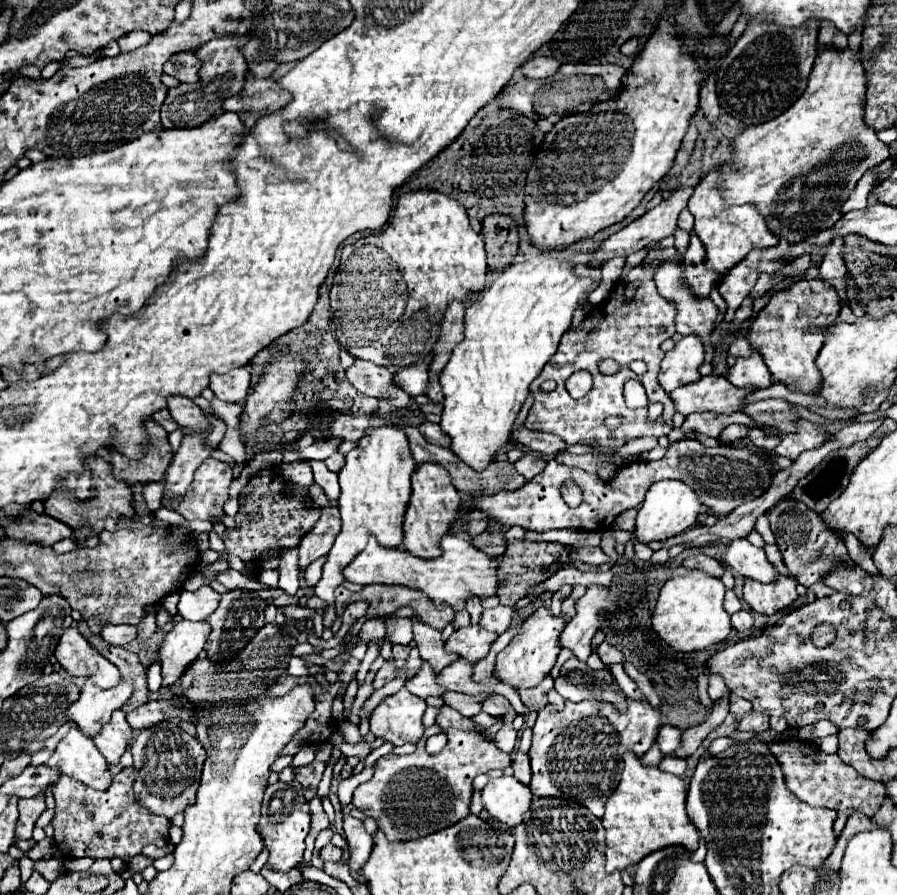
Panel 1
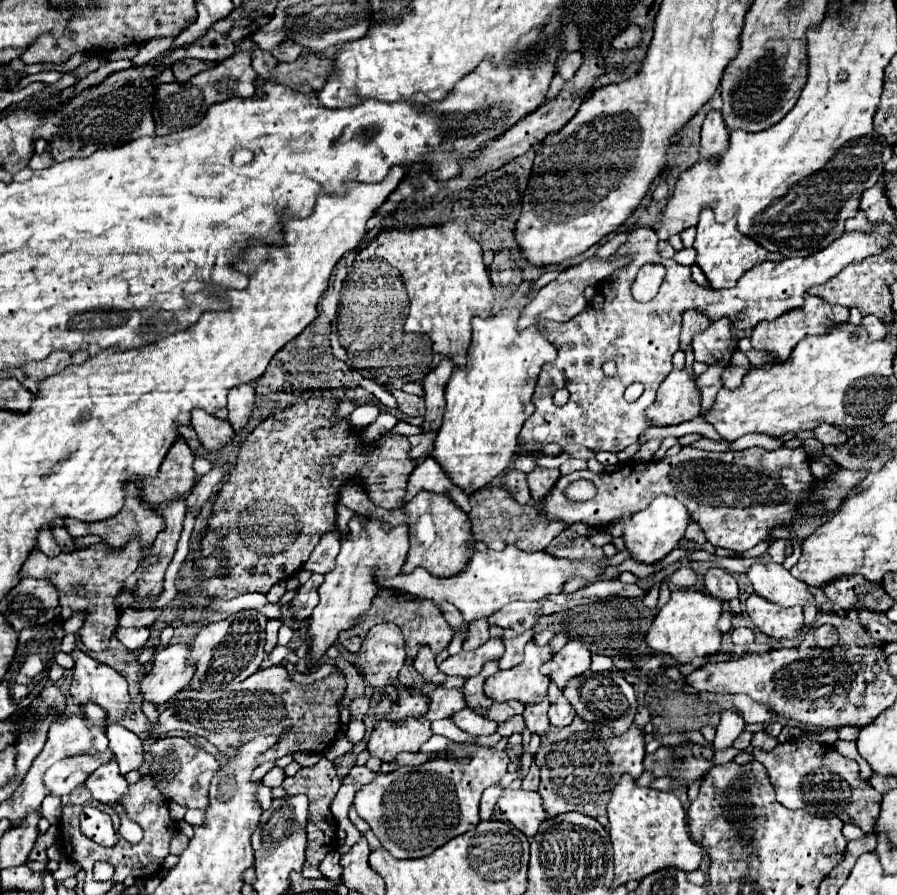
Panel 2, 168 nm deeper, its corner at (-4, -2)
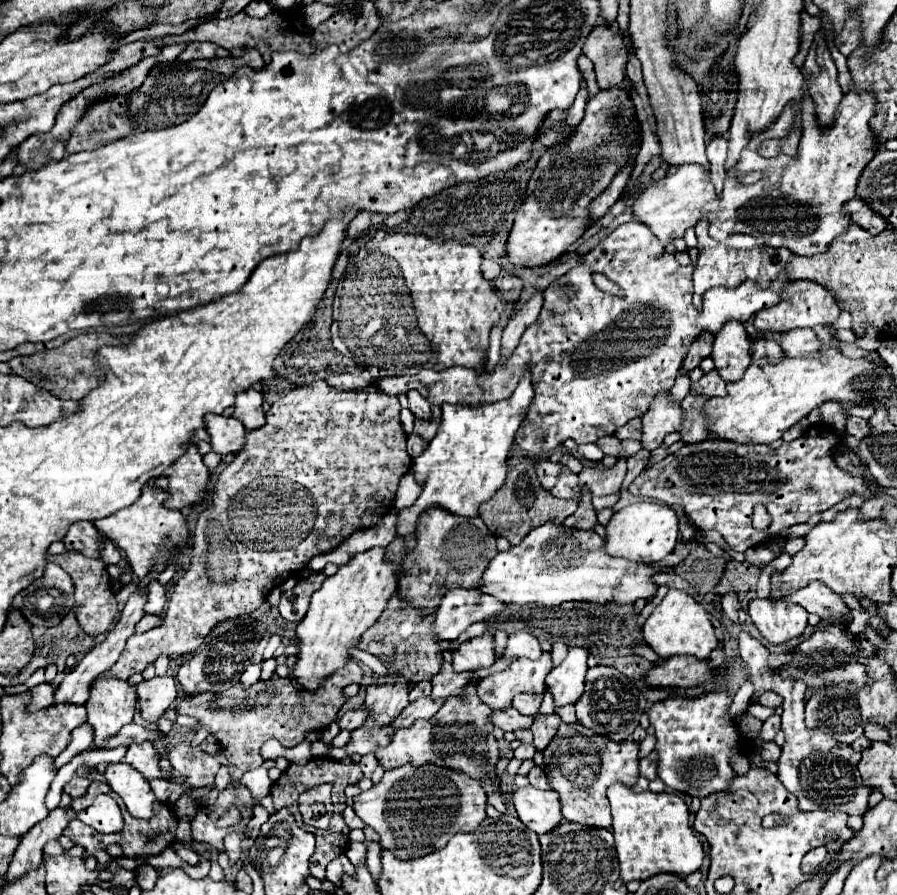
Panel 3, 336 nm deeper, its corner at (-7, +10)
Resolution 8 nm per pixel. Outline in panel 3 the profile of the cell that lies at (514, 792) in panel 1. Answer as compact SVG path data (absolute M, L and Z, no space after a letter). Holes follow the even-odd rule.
M533 785L521 787L513 793L513 803L519 819L537 835L551 833L563 819L561 801L555 791L541 791Z

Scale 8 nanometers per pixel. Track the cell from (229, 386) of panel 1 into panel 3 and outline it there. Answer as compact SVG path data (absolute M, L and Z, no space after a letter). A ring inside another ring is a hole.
M247 389L239 393L235 399L235 419L239 419L247 431L255 431L265 425L265 411L263 411L263 395L255 389Z

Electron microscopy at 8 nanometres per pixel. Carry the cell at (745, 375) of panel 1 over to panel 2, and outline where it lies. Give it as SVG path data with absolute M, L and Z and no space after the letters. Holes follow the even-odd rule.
M728 365L726 367L726 373L722 373L722 381L724 381L724 387L728 389L738 389L742 385L742 377L754 369L754 365L748 365L748 367L734 367L734 365Z

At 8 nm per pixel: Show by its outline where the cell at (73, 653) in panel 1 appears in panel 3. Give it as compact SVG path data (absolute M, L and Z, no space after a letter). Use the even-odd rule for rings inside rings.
M97 677L85 707L89 713L87 721L95 727L91 749L105 749L105 741L117 735L125 723L133 721L137 709L135 689L127 681Z

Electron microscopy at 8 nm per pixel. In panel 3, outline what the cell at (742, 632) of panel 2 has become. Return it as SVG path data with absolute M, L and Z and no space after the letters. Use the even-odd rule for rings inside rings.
M745 631L739 637L739 653L747 665L749 681L755 687L753 697L763 695L765 691L775 691L783 697L783 733L785 745L779 759L779 781L787 787L789 793L797 797L799 811L841 811L847 815L863 815L867 811L867 799L871 791L863 785L861 775L857 773L857 763L861 761L861 753L853 751L851 745L841 745L833 741L827 733L817 729L807 729L803 721L803 707L805 707L805 689L803 681L783 679L777 669L769 667L769 651L757 639L747 635Z

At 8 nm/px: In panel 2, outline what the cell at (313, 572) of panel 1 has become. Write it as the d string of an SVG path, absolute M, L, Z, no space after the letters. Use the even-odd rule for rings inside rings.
M312 573L312 577L298 589L294 601L290 603L290 617L292 619L306 619L310 617L312 609L318 605L318 587L322 585L324 575Z

